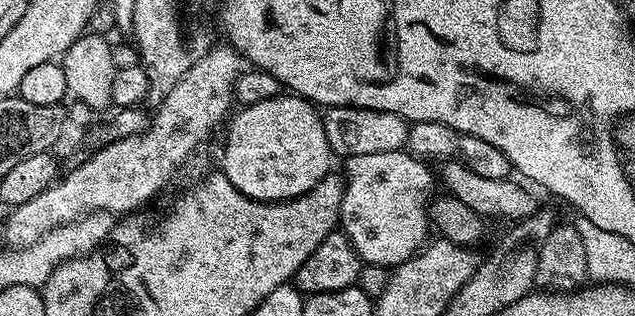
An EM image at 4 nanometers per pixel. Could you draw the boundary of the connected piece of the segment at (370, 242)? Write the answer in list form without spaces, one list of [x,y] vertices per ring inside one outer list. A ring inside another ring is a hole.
[[[403,149],[348,157],[345,165],[347,173],[339,212],[341,232],[353,243],[360,261],[368,265],[394,267],[405,263],[428,240],[429,206],[437,189],[431,165]]]

